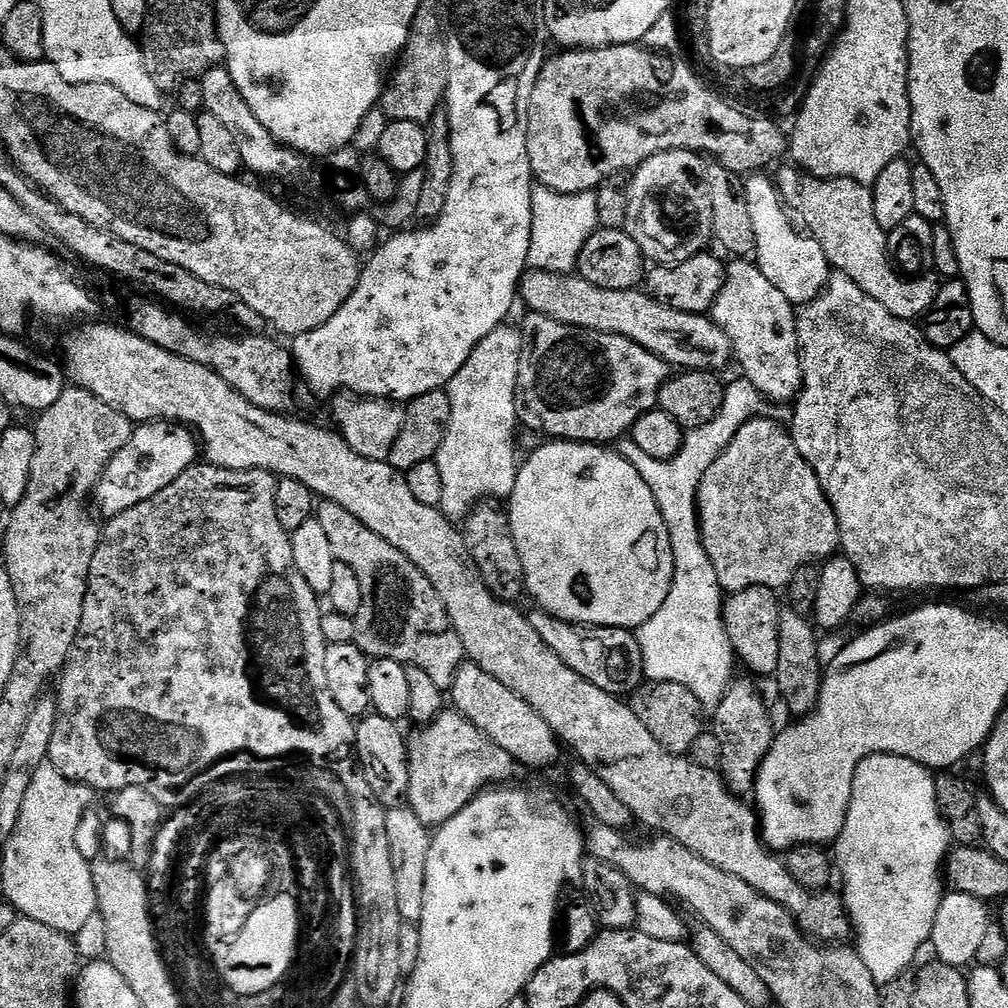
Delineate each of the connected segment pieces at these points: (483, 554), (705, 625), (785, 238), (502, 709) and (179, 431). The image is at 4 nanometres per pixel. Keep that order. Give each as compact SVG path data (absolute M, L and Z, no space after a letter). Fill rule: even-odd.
M482 500L462 522L462 531L466 550L470 550L470 558L474 558L474 566L478 566L482 582L486 582L486 590L490 590L496 600L519 601L519 596L523 597L526 592L524 567L514 542L507 511L499 503Z
M737 378L733 384L729 383L724 389L722 398L722 410L706 426L698 426L685 431L684 445L674 454L674 458L663 460L662 458L650 458L650 454L643 452L630 438L619 441L618 451L638 474L642 474L642 482L650 486L650 494L658 502L662 510L662 522L670 534L670 550L674 554L674 578L670 586L670 594L666 594L666 602L654 613L654 618L650 618L641 626L635 629L638 638L638 646L642 646L642 662L644 663L644 675L652 682L674 682L678 686L686 686L694 698L706 710L715 710L722 702L726 690L732 684L734 673L738 668L736 653L732 651L726 626L724 625L724 602L726 593L718 582L718 574L714 570L714 562L710 562L710 554L706 554L706 546L702 542L700 533L700 516L696 513L696 499L698 490L702 486L702 478L706 478L706 470L718 462L718 458L730 446L734 434L756 418L766 418L770 422L778 422L785 426L791 425L792 408L787 403L767 400L749 380Z
M768 174L749 175L744 185L744 197L750 206L750 219L754 222L754 242L756 243L754 263L762 270L762 274L766 274L766 278L770 278L770 282L774 282L774 286L778 286L778 290L782 290L782 294L786 294L791 304L803 306L809 304L814 298L818 298L822 289L828 285L830 265L820 243L811 234L801 231L794 223L784 199L780 196L780 189L776 187L775 179L771 175L764 175Z
M465 662L460 665L458 674L454 678L450 689L450 704L455 711L461 712L482 734L488 736L490 742L502 746L506 754L510 754L516 759L517 765L528 768L548 768L560 756L562 745L554 730L514 690L509 690L507 686L502 686L498 678L490 678L486 670L482 670L478 665Z
M144 422L133 427L130 442L114 454L110 466L96 484L94 508L101 517L111 518L138 506L146 498L166 490L178 474L192 467L198 460L198 440L185 425L171 422Z

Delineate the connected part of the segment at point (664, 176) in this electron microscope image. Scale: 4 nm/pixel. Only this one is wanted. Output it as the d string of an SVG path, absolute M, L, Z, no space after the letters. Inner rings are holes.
M666 150L646 158L646 162L642 162L631 173L623 216L623 227L632 235L634 242L638 242L645 261L653 265L686 262L686 258L694 258L705 251L713 243L712 207L705 157L698 152Z

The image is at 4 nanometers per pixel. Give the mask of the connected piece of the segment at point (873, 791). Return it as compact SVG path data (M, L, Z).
M883 752L877 756L868 756L858 766L858 770L854 774L854 782L852 783L852 797L850 798L850 806L846 814L846 822L840 831L840 837L834 841L834 864L838 869L838 876L844 879L844 892L842 891L842 899L844 901L844 909L848 912L848 919L852 921L852 930L854 933L854 950L862 958L862 962L866 962L866 970L870 970L870 978L874 978L877 986L886 982L894 982L894 978L898 978L901 974L909 971L916 960L916 955L920 952L920 947L927 945L932 939L932 931L934 930L934 918L938 918L938 906L942 902L942 898L946 895L946 888L943 883L936 881L936 871L941 871L942 865L947 861L950 851L950 837L948 828L944 824L944 819L940 816L940 807L936 801L936 782L933 773L924 765L914 762L905 756L891 756Z

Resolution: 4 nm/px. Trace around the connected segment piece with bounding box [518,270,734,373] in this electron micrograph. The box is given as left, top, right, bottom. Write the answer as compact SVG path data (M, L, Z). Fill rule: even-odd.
M528 270L520 279L518 296L528 312L537 312L546 318L554 318L554 322L562 322L566 326L630 338L630 342L638 342L638 346L650 350L650 354L662 358L668 365L676 367L677 364L677 369L680 370L707 370L719 373L720 368L726 367L728 363L731 365L734 360L730 338L707 315L686 314L682 310L662 306L662 302L658 302L644 290L635 288L602 290L602 286L594 286L594 282L586 282L579 274Z

